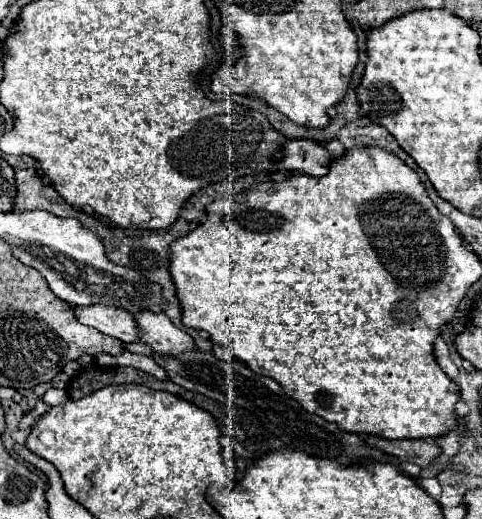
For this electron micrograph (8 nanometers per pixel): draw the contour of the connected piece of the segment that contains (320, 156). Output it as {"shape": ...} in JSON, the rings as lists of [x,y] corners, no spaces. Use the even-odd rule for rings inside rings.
{"shape":[[[286,139],[282,145],[286,149],[286,165],[294,167],[296,173],[322,177],[328,173],[332,155],[318,143],[308,139]]]}

